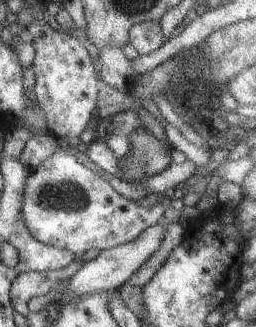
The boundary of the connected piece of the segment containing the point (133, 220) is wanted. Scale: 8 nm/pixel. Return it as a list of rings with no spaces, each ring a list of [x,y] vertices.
[[[43,20],[32,21],[28,29],[33,32],[31,43],[35,50],[32,68],[35,74],[35,83],[31,88],[35,102],[43,113],[47,129],[46,132],[54,137],[57,142],[55,151],[42,160],[37,167],[32,168],[24,179],[20,212],[23,216],[25,227],[34,240],[42,244],[64,249],[80,256],[86,250],[109,249],[136,238],[142,229],[148,228],[156,221],[162,221],[162,214],[166,207],[156,205],[143,207],[120,196],[109,182],[98,176],[97,172],[88,169],[74,157],[80,143],[78,135],[85,129],[86,123],[96,113],[96,94],[100,82],[92,68],[92,52],[74,37],[62,31],[53,30]]]

